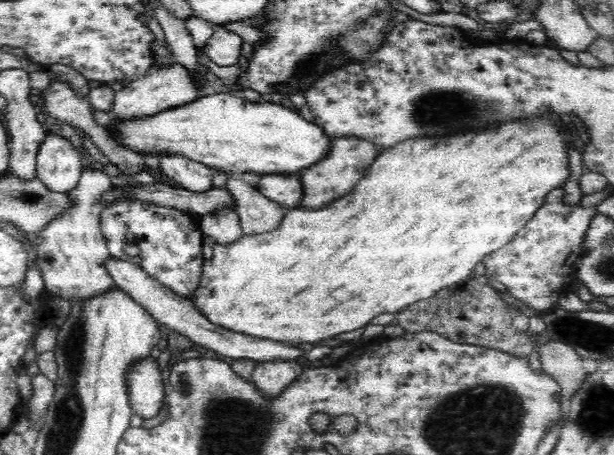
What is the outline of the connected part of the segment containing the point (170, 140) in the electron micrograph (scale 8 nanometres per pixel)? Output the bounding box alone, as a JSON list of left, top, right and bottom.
[111,91,332,175]

